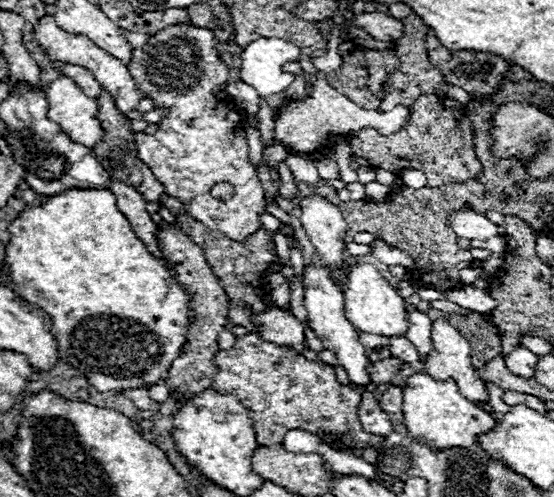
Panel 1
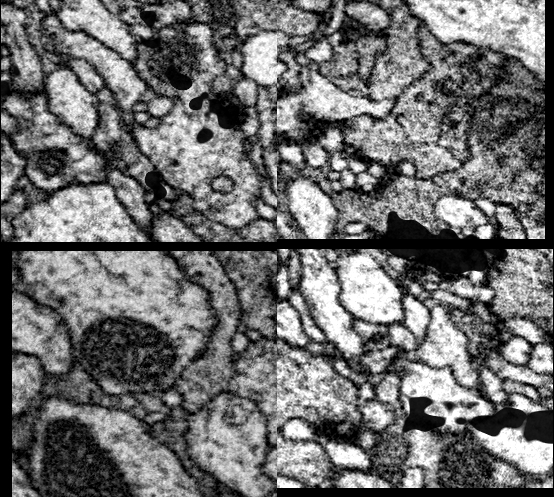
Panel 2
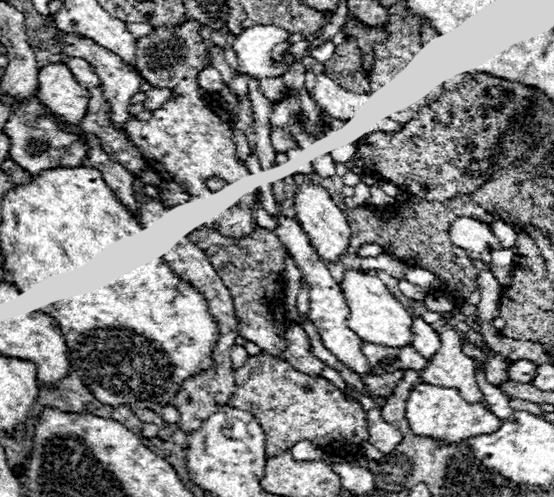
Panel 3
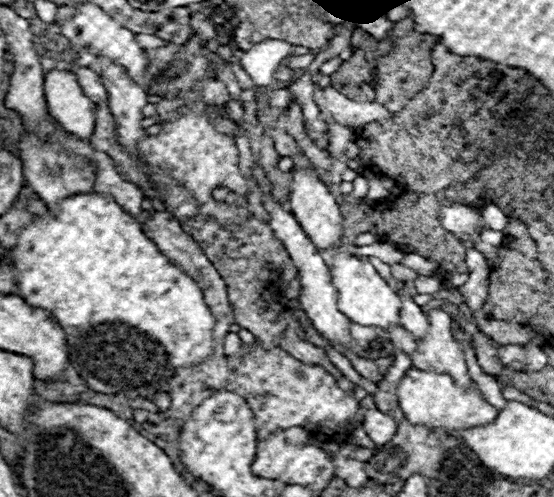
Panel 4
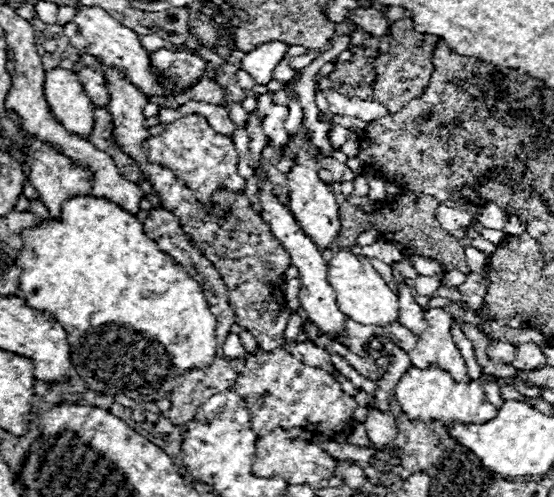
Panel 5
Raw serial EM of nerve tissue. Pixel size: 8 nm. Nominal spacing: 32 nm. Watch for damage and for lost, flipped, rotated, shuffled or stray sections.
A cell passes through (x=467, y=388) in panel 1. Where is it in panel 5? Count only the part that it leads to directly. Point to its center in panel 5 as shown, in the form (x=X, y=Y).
(x=435, y=345)

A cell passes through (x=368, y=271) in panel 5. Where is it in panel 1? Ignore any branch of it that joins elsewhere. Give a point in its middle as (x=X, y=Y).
(x=371, y=305)

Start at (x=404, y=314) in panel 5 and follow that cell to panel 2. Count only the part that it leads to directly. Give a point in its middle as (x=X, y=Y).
(x=416, y=316)

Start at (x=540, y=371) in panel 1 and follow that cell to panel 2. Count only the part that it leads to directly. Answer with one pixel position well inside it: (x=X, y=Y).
(x=542, y=359)

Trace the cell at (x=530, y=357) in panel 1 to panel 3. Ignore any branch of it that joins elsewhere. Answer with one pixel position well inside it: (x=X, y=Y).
(x=522, y=370)

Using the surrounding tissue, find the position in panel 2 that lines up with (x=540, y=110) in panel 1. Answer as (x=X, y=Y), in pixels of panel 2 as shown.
(x=531, y=100)

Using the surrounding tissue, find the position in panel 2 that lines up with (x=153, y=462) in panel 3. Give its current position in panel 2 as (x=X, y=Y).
(x=155, y=448)

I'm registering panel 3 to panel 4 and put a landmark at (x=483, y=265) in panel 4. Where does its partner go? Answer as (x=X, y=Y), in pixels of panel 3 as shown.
(x=494, y=284)

